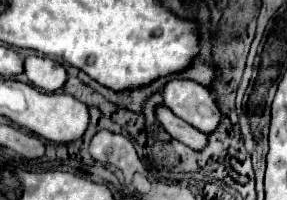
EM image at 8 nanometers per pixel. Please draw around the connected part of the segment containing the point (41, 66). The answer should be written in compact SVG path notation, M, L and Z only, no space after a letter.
M32 55L24 61L24 73L34 87L48 93L58 91L68 79L66 69L58 61L48 57L38 57L38 55Z

